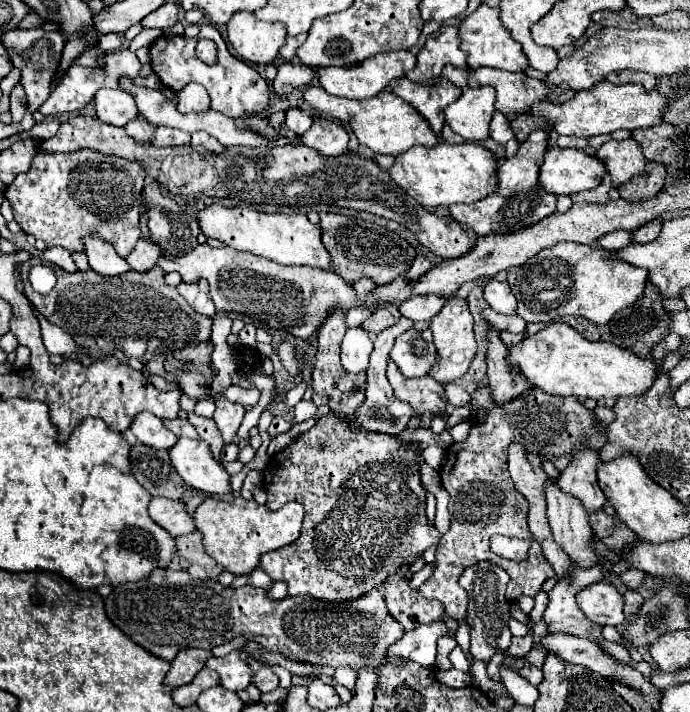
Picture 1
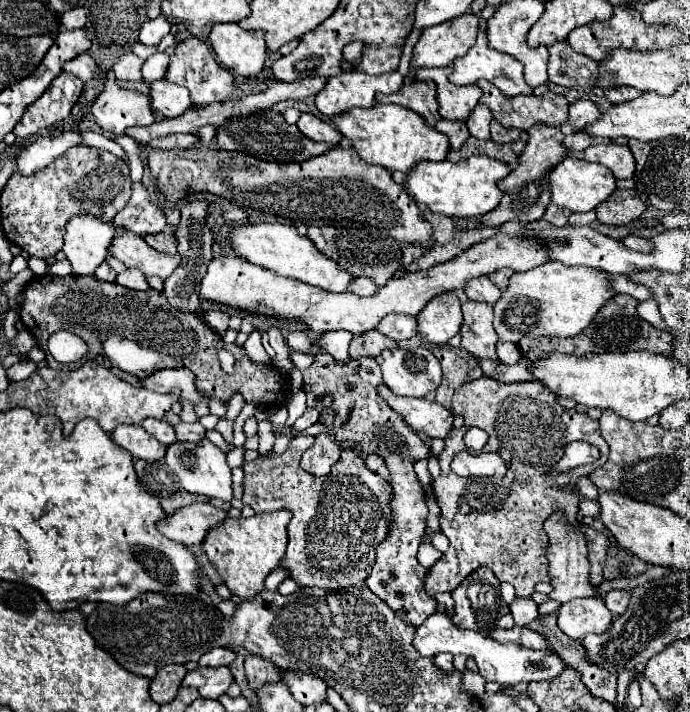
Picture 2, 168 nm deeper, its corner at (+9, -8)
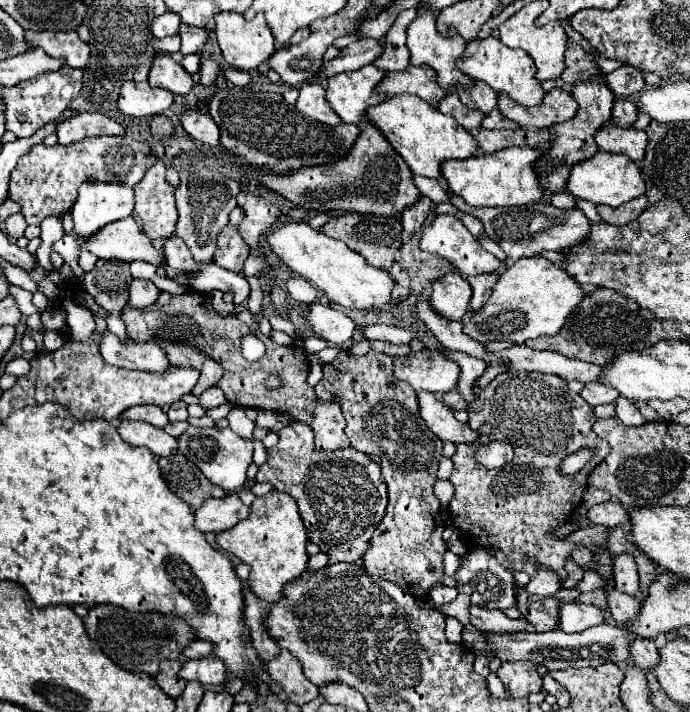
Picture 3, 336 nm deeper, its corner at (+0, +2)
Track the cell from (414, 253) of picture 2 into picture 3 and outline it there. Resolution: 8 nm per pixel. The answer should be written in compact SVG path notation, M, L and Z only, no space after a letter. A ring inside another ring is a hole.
M420 196L412 206L408 206L406 210L402 210L400 220L402 220L402 224L404 224L404 230L410 232L410 234L412 234L412 232L418 232L418 230L422 228L424 220L426 220L428 214L430 214L430 206L432 206L430 198L428 198L428 196Z

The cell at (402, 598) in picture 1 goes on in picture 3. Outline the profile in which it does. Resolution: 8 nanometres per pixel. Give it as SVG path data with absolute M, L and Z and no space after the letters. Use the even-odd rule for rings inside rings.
M340 352L338 354L338 358L334 360L334 362L330 362L330 364L324 364L324 376L322 376L322 380L316 384L316 388L314 388L314 392L316 392L316 400L318 402L336 402L336 404L340 404L340 408L342 408L342 414L344 414L344 418L346 418L346 436L350 438L350 444L356 448L356 450L362 450L364 454L378 454L380 456L380 468L382 468L382 476L384 476L384 480L386 480L386 486L388 486L388 506L386 506L386 514L384 514L384 518L382 518L382 522L376 526L376 532L372 534L372 540L368 542L368 552L364 554L364 568L368 570L368 572L372 572L372 574L378 574L378 576L382 576L382 578L386 578L386 580L390 580L390 582L394 582L394 584L398 584L404 592L408 592L410 596L414 596L414 598L426 598L428 596L428 592L430 592L430 588L432 586L438 586L438 584L442 584L442 574L444 574L444 552L446 552L446 542L444 542L444 538L442 538L442 534L444 534L444 522L442 522L442 516L440 516L440 502L438 502L438 498L434 496L434 482L436 482L436 470L438 470L438 464L440 464L440 458L442 458L442 440L438 438L438 436L432 436L432 430L424 424L424 420L422 420L422 416L420 416L420 410L418 410L418 394L416 394L416 390L410 386L410 384L404 384L402 380L398 380L396 376L394 376L394 358L390 358L390 356L386 356L386 354L380 354L380 352L368 352L366 356L352 356L350 352Z

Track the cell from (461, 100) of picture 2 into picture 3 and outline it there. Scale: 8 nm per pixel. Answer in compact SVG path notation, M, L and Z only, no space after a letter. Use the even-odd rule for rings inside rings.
M420 4L416 18L414 18L414 20L410 22L410 26L406 28L406 36L408 36L406 46L408 46L408 50L410 50L410 62L412 62L414 66L426 64L426 66L434 68L436 74L438 74L438 84L440 84L446 92L450 92L450 86L452 86L452 84L468 84L468 82L470 82L470 78L464 76L464 74L456 68L456 58L464 52L466 40L460 40L460 38L456 36L456 32L448 32L448 36L442 36L440 30L436 28L436 16L438 16L438 12L432 12L430 8L424 8L424 4Z

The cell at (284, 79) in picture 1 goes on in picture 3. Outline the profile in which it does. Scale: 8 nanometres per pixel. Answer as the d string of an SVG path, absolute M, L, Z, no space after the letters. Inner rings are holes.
M360 38L356 42L352 42L350 46L346 46L344 50L340 50L340 54L326 62L322 66L322 76L334 76L340 72L348 72L348 70L358 70L360 66L372 64L380 54L382 54L382 44L380 40L374 38Z

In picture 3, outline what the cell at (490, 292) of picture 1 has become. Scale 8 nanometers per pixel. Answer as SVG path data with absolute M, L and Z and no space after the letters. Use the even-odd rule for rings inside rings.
M440 214L436 216L430 226L424 228L424 234L420 238L420 250L428 254L436 254L450 262L462 276L476 276L476 274L490 274L490 272L502 272L502 264L498 258L490 252L486 252L480 242L466 230L466 226L452 214Z

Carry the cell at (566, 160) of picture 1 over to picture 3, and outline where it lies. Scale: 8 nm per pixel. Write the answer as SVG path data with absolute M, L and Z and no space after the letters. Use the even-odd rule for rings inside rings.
M598 152L592 160L578 162L568 180L568 192L576 198L590 200L594 204L606 204L606 206L620 206L628 200L634 200L646 192L646 184L642 180L642 174L636 166L634 160L630 160L624 154L608 154L608 152Z

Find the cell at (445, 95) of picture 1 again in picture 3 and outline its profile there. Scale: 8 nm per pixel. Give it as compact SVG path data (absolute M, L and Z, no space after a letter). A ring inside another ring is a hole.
M408 66L406 70L398 72L386 72L384 80L376 86L376 92L382 92L386 96L396 94L414 94L428 102L430 106L438 106L440 100L446 96L442 88L436 82L436 72L428 66Z

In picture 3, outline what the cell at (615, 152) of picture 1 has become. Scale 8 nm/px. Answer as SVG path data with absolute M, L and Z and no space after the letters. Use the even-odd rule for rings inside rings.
M604 124L604 128L600 128L600 132L596 132L596 144L602 152L626 154L634 162L640 162L644 158L646 138L648 138L646 132L636 130L634 126L620 128L620 126Z

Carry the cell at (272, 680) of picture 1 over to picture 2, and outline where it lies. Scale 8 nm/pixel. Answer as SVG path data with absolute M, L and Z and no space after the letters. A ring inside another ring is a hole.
M245 656L245 674L249 680L251 690L259 690L259 686L265 686L267 682L279 682L279 670L273 662L267 662L259 656Z

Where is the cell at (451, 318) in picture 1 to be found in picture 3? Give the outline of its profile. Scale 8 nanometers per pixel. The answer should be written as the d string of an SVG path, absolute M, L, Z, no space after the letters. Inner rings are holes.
M448 272L434 280L434 292L430 294L430 302L440 316L448 320L460 320L464 312L468 312L470 298L472 288L468 280L458 272Z

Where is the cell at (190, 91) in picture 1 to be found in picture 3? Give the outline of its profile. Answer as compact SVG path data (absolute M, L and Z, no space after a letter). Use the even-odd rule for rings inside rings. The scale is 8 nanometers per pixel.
M170 54L154 56L148 72L148 82L152 88L166 88L176 96L188 94L194 86L192 76Z

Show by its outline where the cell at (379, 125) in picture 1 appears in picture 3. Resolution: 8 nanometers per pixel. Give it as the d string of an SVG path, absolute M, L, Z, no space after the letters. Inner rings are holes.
M404 94L386 98L382 104L368 108L368 118L374 126L378 126L384 132L394 150L406 160L410 170L418 176L440 180L442 162L466 160L472 158L478 150L476 138L468 130L464 130L452 116L438 112L430 104L424 104L424 100L418 100L416 96Z

